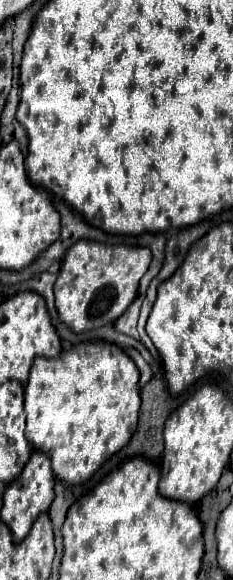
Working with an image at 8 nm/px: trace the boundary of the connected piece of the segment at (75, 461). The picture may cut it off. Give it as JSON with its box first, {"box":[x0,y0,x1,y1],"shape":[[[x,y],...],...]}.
{"box":[24,341,140,485],"shape":[[[108,341],[80,343],[70,351],[60,353],[56,359],[34,359],[30,379],[24,385],[26,439],[36,451],[44,451],[52,459],[52,471],[60,481],[68,485],[84,483],[108,457],[130,441],[136,431],[140,409],[138,377],[140,375],[134,361],[120,347]]]}

